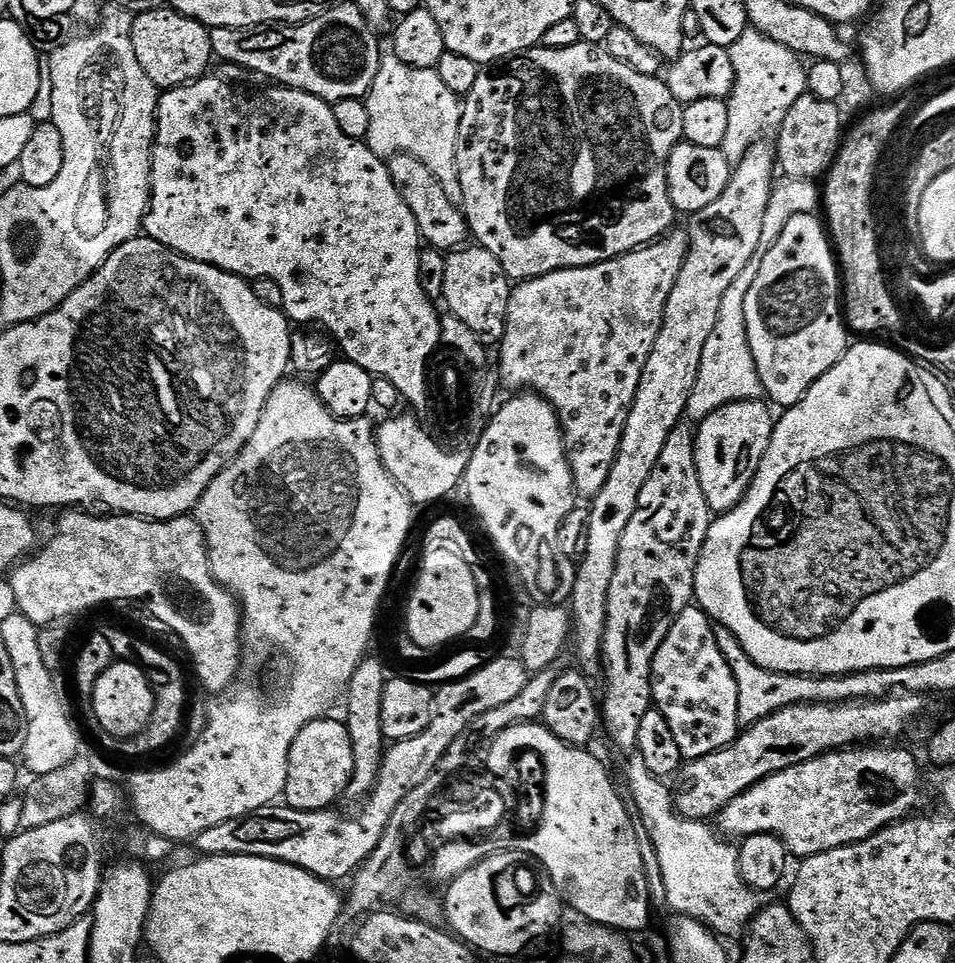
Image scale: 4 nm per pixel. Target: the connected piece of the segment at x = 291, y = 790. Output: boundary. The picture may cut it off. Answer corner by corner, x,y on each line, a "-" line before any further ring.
321,718
307,724
298,738
294,738
294,746
290,746
288,777
283,794
287,807
322,812
331,809
335,805
332,803
347,793
354,770
354,750
350,746
350,734
347,726
339,719
328,719

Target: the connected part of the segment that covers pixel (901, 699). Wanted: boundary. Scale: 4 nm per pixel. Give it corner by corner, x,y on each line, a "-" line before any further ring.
887,696
884,700
849,700
847,704
795,704
778,710
774,715
762,718
762,722
747,725
746,730
741,731
736,739
722,750
687,761
674,780
676,810
685,820
711,821
719,817
721,810
730,802
734,802
738,794
750,790
750,786
762,782
767,776
790,770
790,766
798,766
825,752
863,745
869,741
866,740
868,738
902,735
907,728
912,728
919,722
924,714
924,704
926,700
922,696

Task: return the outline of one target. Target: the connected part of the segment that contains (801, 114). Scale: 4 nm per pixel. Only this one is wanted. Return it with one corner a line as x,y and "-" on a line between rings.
805,94
798,98
798,102
794,102
794,106
790,106
790,110
786,110
786,118
782,118
775,133
776,140
774,139
776,163
783,175
819,181
827,173
836,160
846,132
840,106
835,100
822,102
822,98

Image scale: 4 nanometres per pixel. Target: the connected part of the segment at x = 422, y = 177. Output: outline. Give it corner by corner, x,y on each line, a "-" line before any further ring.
394,156
387,161
388,173
394,186
402,194
406,206
414,214
420,227
420,234
425,245
441,250
455,250
467,245
470,240
468,220
457,205
451,204
446,198
446,190
442,190
442,182
418,162
413,156

